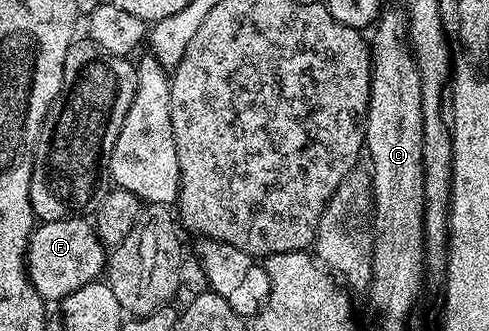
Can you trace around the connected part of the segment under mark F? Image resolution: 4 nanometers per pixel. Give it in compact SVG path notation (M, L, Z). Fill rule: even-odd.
M81 217L60 219L34 226L25 251L25 266L35 289L46 301L62 301L88 283L102 278L107 267L107 248L99 241L92 222Z

